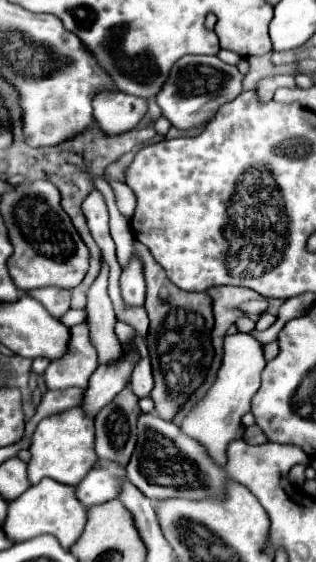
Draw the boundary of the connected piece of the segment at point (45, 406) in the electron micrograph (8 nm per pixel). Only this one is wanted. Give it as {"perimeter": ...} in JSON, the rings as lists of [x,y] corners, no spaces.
{"perimeter":[[[69,387],[63,391],[45,391],[35,415],[25,423],[22,438],[30,437],[43,418],[53,415],[53,413],[61,413],[69,407],[81,405],[83,397],[85,397],[85,389],[79,389],[79,387]]]}

